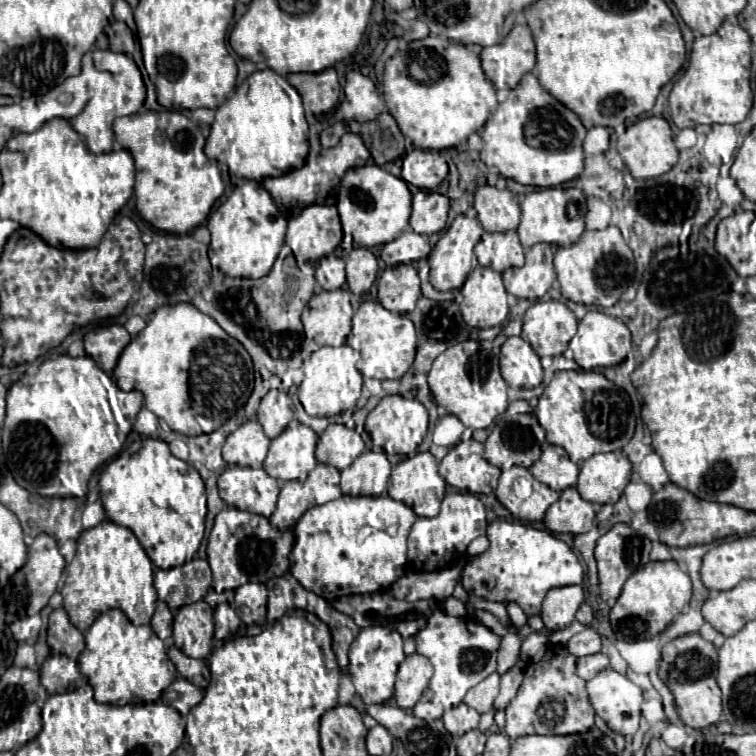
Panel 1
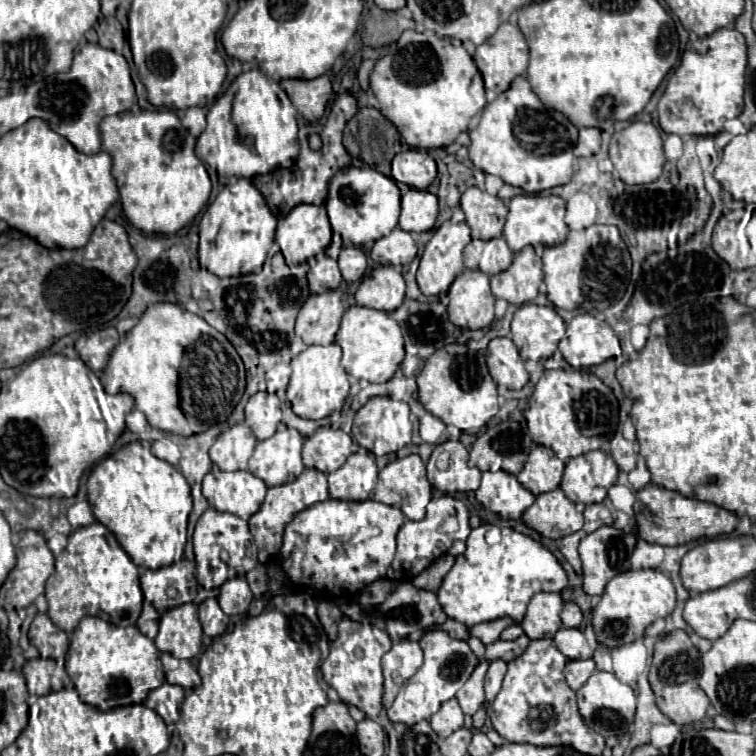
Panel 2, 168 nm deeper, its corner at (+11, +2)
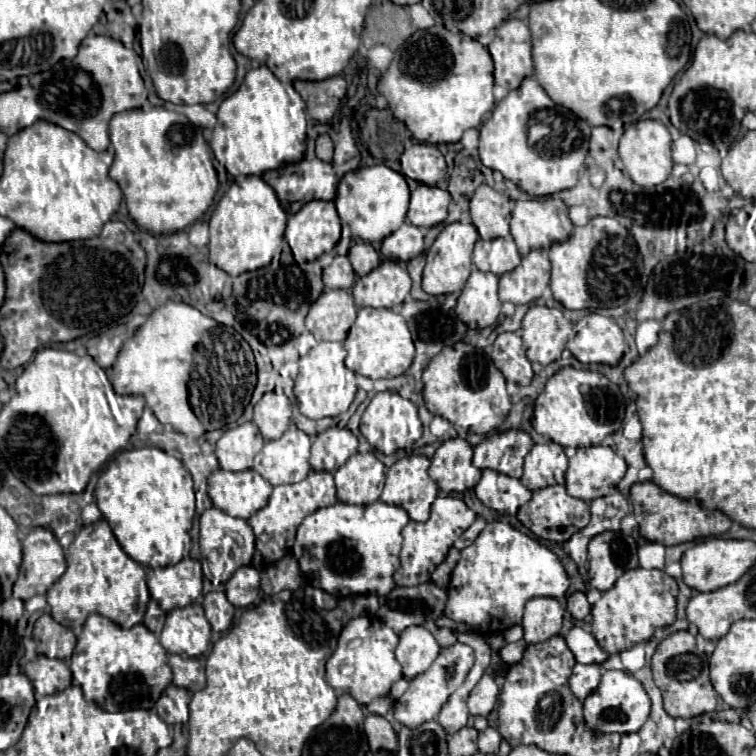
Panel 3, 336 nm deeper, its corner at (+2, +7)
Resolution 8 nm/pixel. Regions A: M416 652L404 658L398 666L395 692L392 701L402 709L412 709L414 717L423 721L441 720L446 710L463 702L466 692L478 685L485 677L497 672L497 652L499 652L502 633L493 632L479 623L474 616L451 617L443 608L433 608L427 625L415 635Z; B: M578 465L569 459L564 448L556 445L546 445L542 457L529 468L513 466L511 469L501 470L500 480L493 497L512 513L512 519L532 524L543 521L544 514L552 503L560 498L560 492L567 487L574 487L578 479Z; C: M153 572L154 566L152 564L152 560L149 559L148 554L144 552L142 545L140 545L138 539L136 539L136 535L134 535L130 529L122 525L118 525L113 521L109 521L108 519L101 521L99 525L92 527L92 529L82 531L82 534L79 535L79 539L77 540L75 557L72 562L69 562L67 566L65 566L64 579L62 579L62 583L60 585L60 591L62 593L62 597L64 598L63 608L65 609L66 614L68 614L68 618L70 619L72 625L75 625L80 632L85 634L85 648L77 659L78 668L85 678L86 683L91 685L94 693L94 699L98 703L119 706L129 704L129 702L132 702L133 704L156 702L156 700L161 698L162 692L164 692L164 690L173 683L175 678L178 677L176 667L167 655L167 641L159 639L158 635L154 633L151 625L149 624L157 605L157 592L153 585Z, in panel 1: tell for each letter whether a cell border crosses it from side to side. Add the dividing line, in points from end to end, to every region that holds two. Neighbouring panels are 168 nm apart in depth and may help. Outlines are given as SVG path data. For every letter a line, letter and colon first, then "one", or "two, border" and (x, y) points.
A: two, border (416, 652), (423, 654), (429, 660), (432, 673), (427, 686), (412, 708)
B: two, border (529, 468), (529, 472), (534, 477), (558, 493)
C: two, border (148, 624), (133, 624), (117, 608), (109, 608), (84, 633)

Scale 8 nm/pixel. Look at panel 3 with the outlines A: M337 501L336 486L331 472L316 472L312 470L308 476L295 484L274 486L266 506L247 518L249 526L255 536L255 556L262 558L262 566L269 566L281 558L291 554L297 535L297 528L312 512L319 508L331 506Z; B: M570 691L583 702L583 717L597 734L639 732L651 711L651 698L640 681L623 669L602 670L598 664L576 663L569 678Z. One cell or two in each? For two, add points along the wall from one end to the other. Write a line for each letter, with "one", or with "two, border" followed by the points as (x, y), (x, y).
A: one
B: two, border (602, 670), (599, 682), (583, 700), (583, 703)

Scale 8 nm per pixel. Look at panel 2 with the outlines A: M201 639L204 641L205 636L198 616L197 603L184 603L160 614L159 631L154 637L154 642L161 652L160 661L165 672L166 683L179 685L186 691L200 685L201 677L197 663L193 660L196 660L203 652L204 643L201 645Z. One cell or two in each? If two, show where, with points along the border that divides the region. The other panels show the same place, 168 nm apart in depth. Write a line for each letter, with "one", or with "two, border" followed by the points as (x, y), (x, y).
A: two, border (161, 653), (166, 651), (179, 658), (189, 658), (192, 660)

